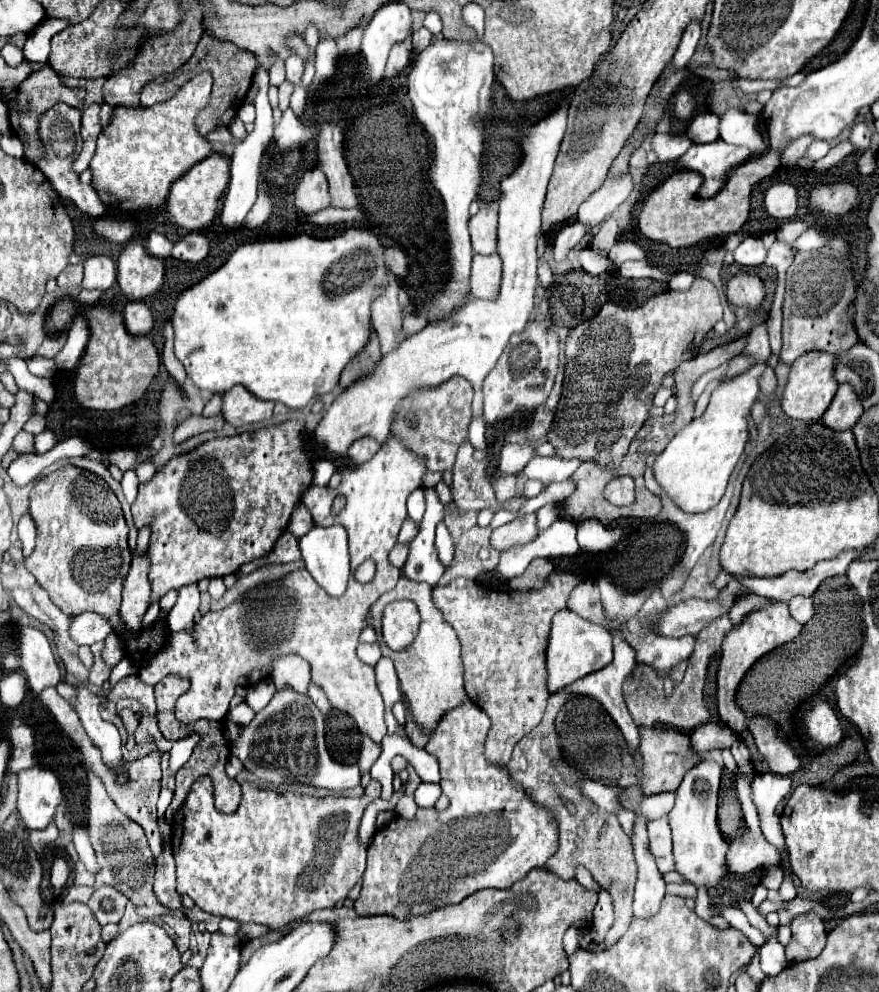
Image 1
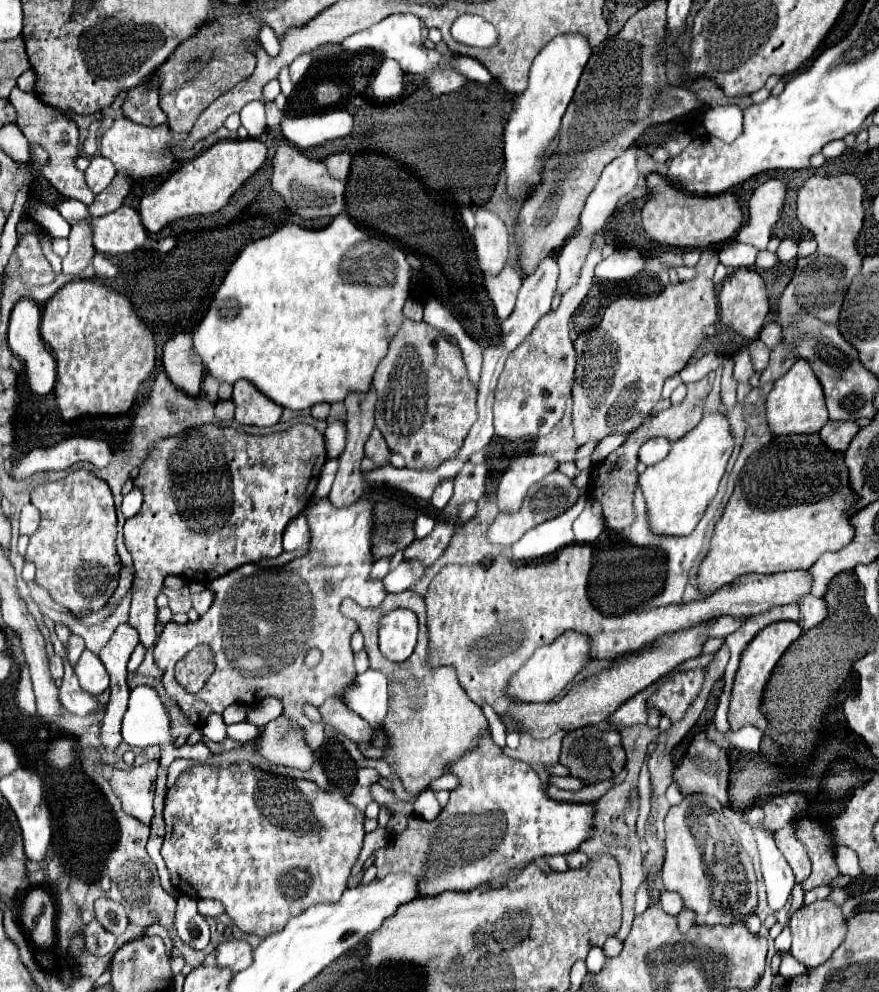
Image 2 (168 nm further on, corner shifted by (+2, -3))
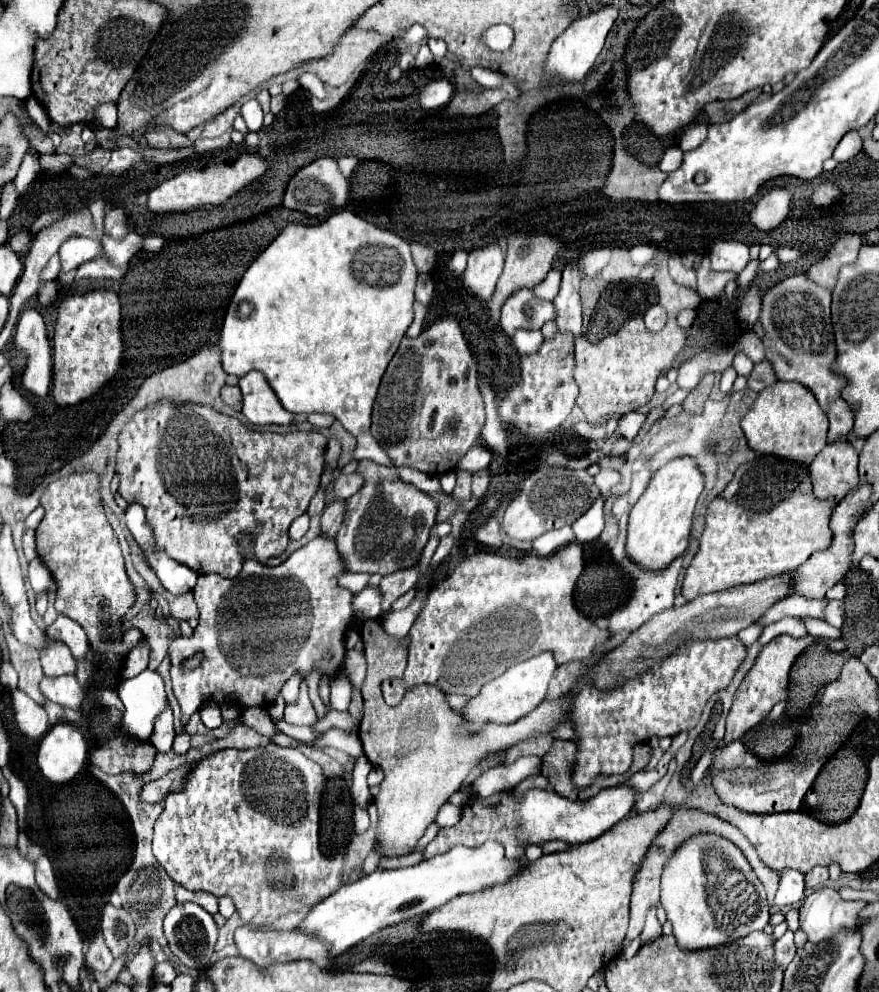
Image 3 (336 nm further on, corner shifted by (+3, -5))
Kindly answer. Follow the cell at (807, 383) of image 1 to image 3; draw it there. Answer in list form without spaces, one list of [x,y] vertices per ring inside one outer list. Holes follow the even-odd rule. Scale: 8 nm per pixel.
[[[775,382],[765,388],[751,410],[741,418],[749,448],[757,454],[771,454],[801,466],[809,466],[827,444],[827,416],[819,410],[815,396],[799,382]]]

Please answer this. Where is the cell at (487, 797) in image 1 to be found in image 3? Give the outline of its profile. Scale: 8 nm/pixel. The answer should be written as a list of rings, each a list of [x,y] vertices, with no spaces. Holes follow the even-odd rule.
[[[621,784],[615,788],[605,788],[585,802],[571,802],[551,790],[539,788],[525,792],[521,800],[517,798],[515,792],[499,792],[495,796],[489,796],[487,800],[471,798],[471,802],[463,808],[461,822],[453,828],[441,828],[437,838],[427,846],[425,858],[445,852],[455,844],[477,846],[479,842],[485,842],[489,838],[487,832],[491,832],[491,838],[497,838],[505,846],[507,854],[523,854],[525,842],[531,844],[543,844],[549,840],[561,840],[567,844],[591,842],[605,834],[607,830],[611,830],[633,810],[635,796],[637,790],[633,790],[627,784]]]

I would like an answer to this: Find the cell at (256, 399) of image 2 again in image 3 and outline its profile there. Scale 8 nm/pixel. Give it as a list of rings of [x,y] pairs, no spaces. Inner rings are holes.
[[[249,372],[239,380],[243,392],[243,414],[251,424],[283,424],[289,426],[295,414],[287,412],[267,378],[261,372]]]

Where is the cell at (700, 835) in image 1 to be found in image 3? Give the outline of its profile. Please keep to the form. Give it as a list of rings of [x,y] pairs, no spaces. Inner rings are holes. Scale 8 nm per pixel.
[[[695,836],[691,842],[685,842],[665,866],[663,882],[661,882],[661,906],[667,912],[667,920],[673,926],[673,936],[681,950],[705,950],[715,948],[727,942],[735,942],[755,930],[763,930],[769,924],[769,904],[765,898],[765,890],[743,858],[741,850],[733,846],[729,840],[719,836]]]

